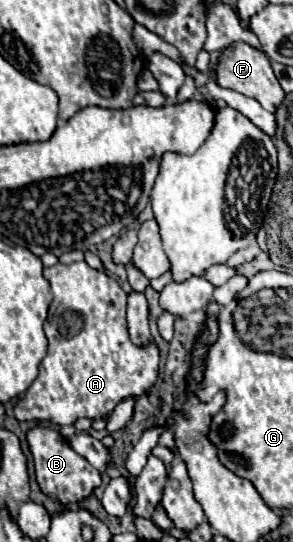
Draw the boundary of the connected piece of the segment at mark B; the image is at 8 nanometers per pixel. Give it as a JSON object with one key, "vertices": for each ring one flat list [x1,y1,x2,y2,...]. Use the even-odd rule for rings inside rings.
{"vertices":[[36,426,26,432,26,440,28,440,28,448,34,458,38,486,46,496,58,498,58,502,62,502,64,506,70,506,70,504,84,500,88,494,94,492,94,488,98,488,102,484,100,472,96,472,88,464,88,460,84,460,78,452,74,452,74,448,68,444,68,440,58,430]]}

